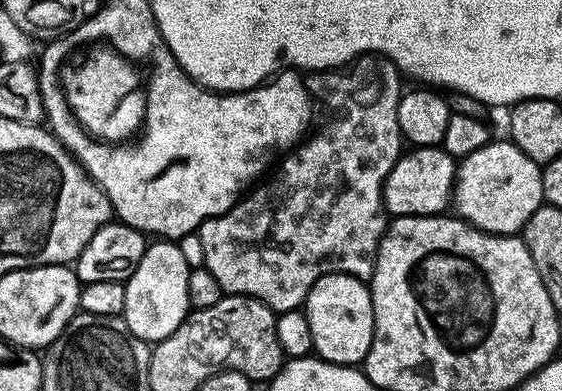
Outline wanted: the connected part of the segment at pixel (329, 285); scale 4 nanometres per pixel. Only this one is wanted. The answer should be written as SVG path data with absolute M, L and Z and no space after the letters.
M330 273L317 279L317 283L313 283L311 294L307 296L305 312L309 319L309 331L313 331L313 350L321 360L334 365L362 366L373 343L373 299L364 278L348 273Z

